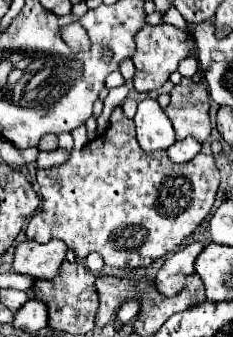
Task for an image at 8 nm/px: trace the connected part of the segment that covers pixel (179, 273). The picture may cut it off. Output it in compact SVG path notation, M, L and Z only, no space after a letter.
M196 241L166 259L166 263L162 265L162 269L156 275L156 287L158 287L158 291L162 291L162 295L172 297L184 287L184 279L186 279L186 275L194 273L194 263L204 247L206 247L206 243Z

